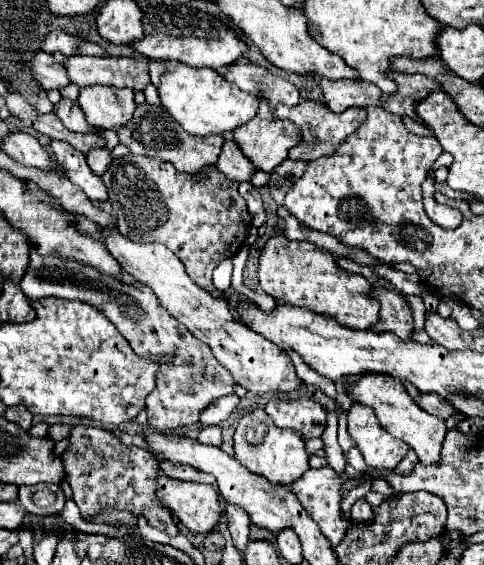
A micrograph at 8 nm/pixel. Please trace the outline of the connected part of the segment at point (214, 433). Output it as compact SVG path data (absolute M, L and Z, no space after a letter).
M205 426L197 440L201 440L203 444L211 444L211 446L221 446L223 444L223 430L221 426Z

